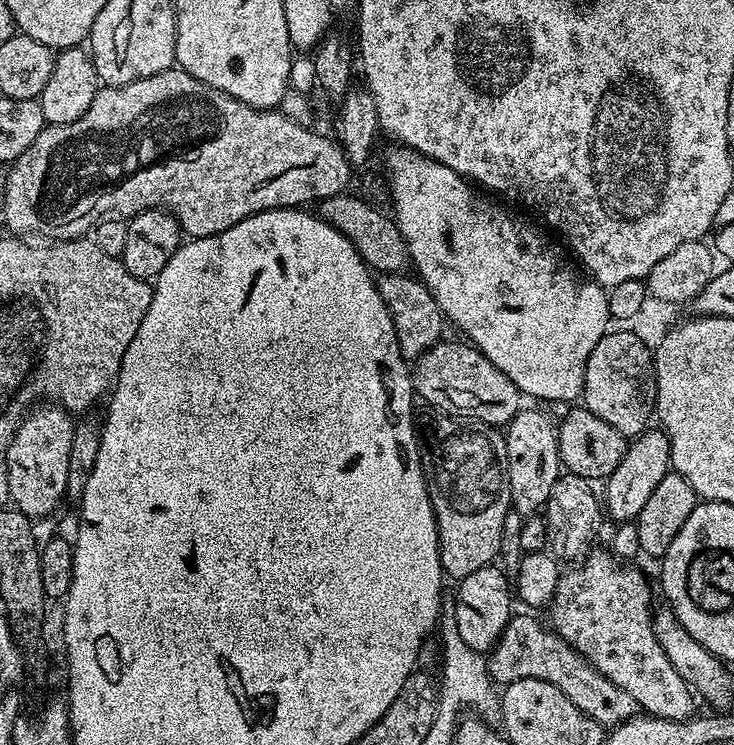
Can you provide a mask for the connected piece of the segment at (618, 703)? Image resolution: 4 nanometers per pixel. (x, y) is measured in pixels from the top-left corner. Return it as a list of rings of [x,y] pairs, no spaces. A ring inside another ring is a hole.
[[[513,614],[486,659],[488,675],[497,685],[507,686],[526,678],[550,682],[558,686],[558,690],[562,690],[562,694],[566,694],[582,714],[594,718],[594,722],[605,729],[616,729],[641,711],[640,704],[634,702],[622,686],[614,686],[610,678],[600,673],[585,656],[578,655],[557,632],[545,625],[543,628],[532,616]]]

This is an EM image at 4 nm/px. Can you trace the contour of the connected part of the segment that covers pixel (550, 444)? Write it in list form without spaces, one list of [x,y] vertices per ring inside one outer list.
[[[521,407],[520,413],[511,420],[504,432],[508,485],[512,491],[511,511],[525,518],[537,515],[550,498],[550,488],[562,473],[558,450],[558,428],[544,412],[536,408]]]

